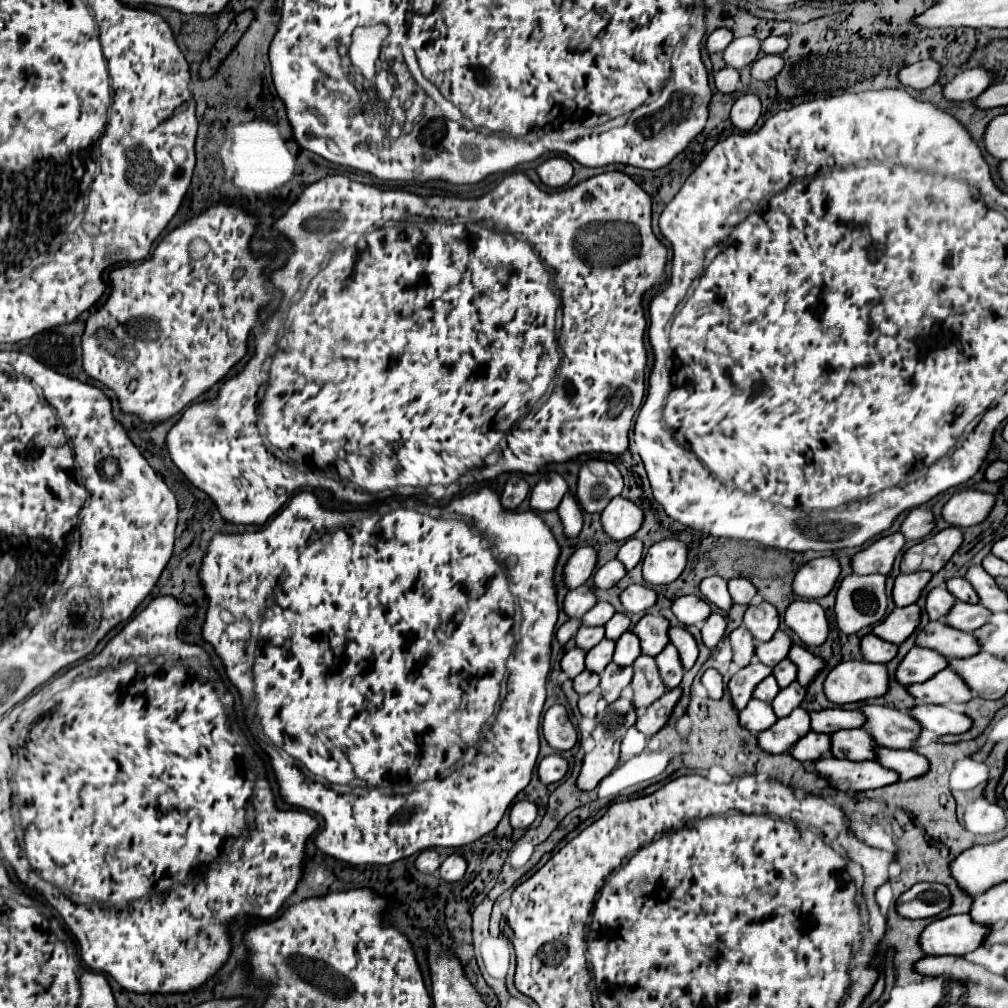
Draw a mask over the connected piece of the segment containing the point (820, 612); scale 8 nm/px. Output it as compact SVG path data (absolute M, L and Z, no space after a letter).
M815 600L791 602L785 610L785 624L807 646L821 646L829 632L825 610Z

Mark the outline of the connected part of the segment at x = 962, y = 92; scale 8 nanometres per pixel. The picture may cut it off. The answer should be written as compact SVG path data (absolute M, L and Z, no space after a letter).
M973 68L957 74L951 82L943 86L943 98L953 102L967 102L981 94L981 90L989 88L993 76L983 68Z

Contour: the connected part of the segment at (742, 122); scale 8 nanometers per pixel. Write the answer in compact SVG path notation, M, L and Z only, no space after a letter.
M745 94L735 100L731 108L731 122L737 130L749 132L761 116L761 102L755 94Z

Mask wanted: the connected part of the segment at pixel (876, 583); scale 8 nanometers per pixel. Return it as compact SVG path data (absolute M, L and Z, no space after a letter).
M849 574L841 580L835 598L835 620L841 632L853 634L885 618L885 576Z

